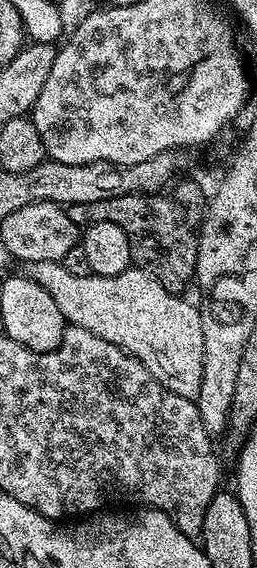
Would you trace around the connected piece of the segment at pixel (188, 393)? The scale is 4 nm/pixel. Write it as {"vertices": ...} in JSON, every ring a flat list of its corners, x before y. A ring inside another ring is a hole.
{"vertices":[[53,261,26,264,25,271,29,278,45,289,45,293,49,293,49,297,53,297,57,309,61,309,64,320,70,326,89,329,89,333,97,333,97,337,117,345,128,355,139,359,141,365,145,365,145,369,153,373,155,380,166,391,172,391,186,399,194,400,199,396,205,337,201,329,199,308,194,302,186,303,179,296,182,294,176,293,172,288,163,287,152,275,134,265,128,267,125,273,117,273,117,277,77,277,74,273,69,273,62,262]]}

